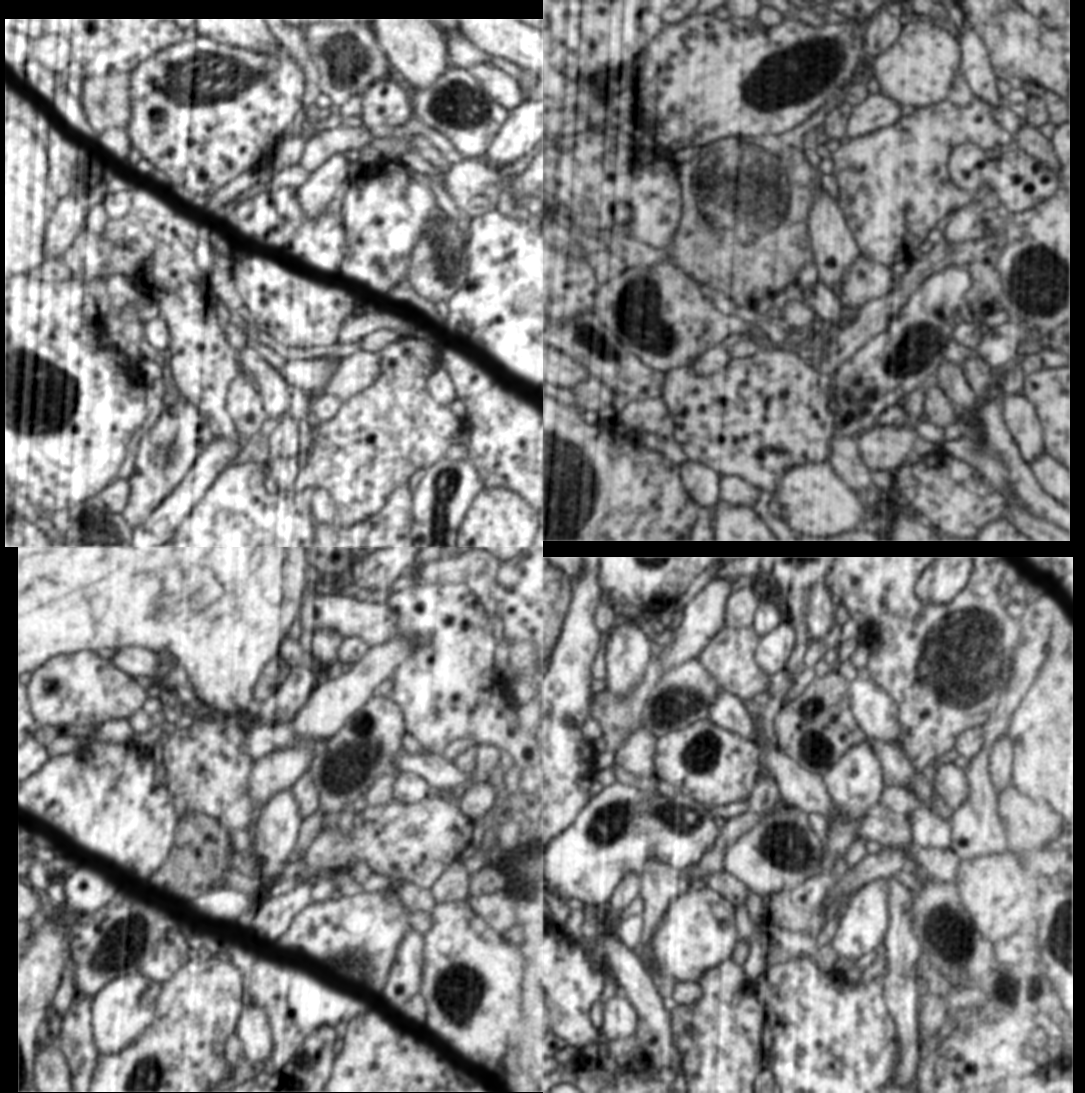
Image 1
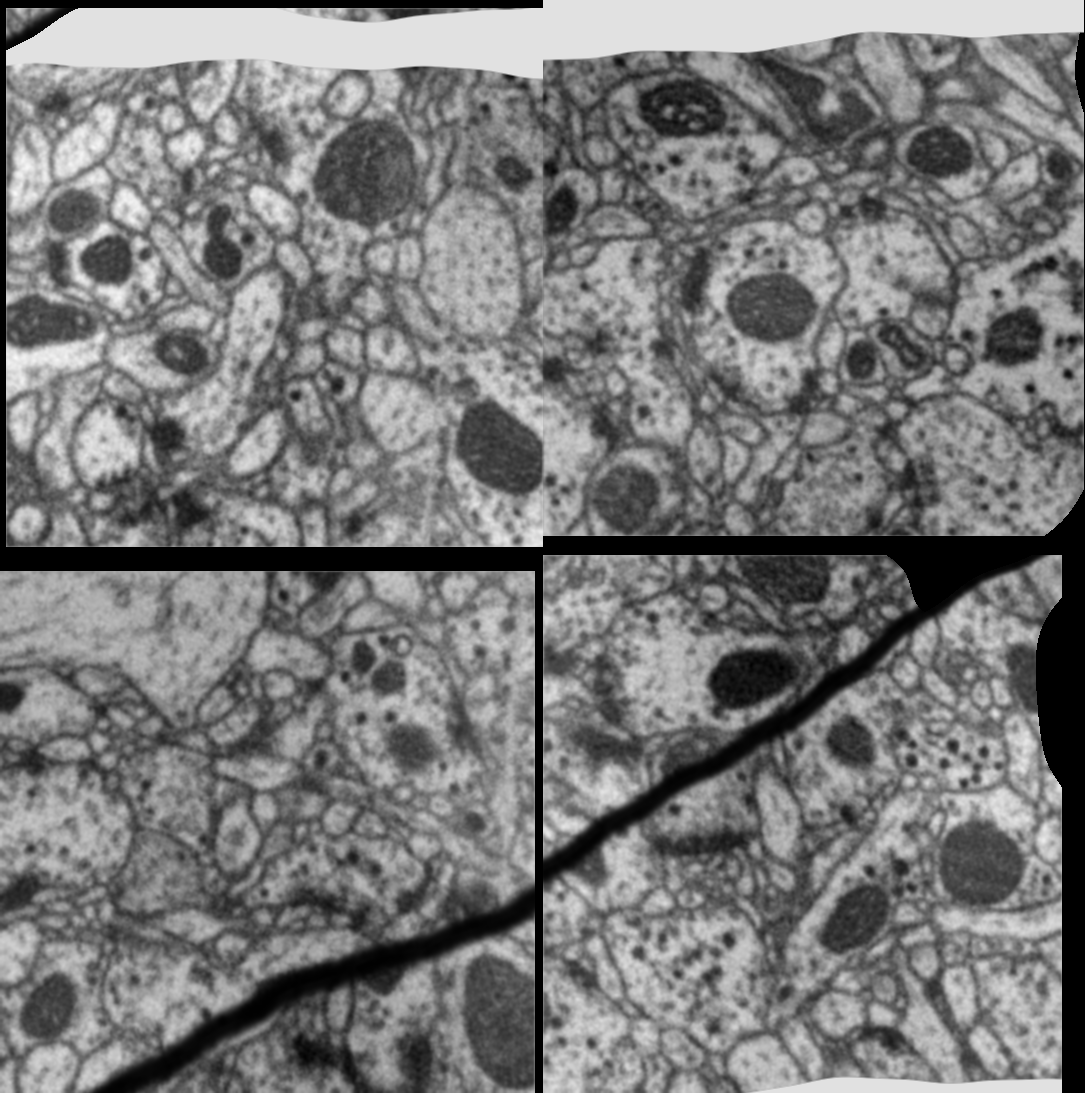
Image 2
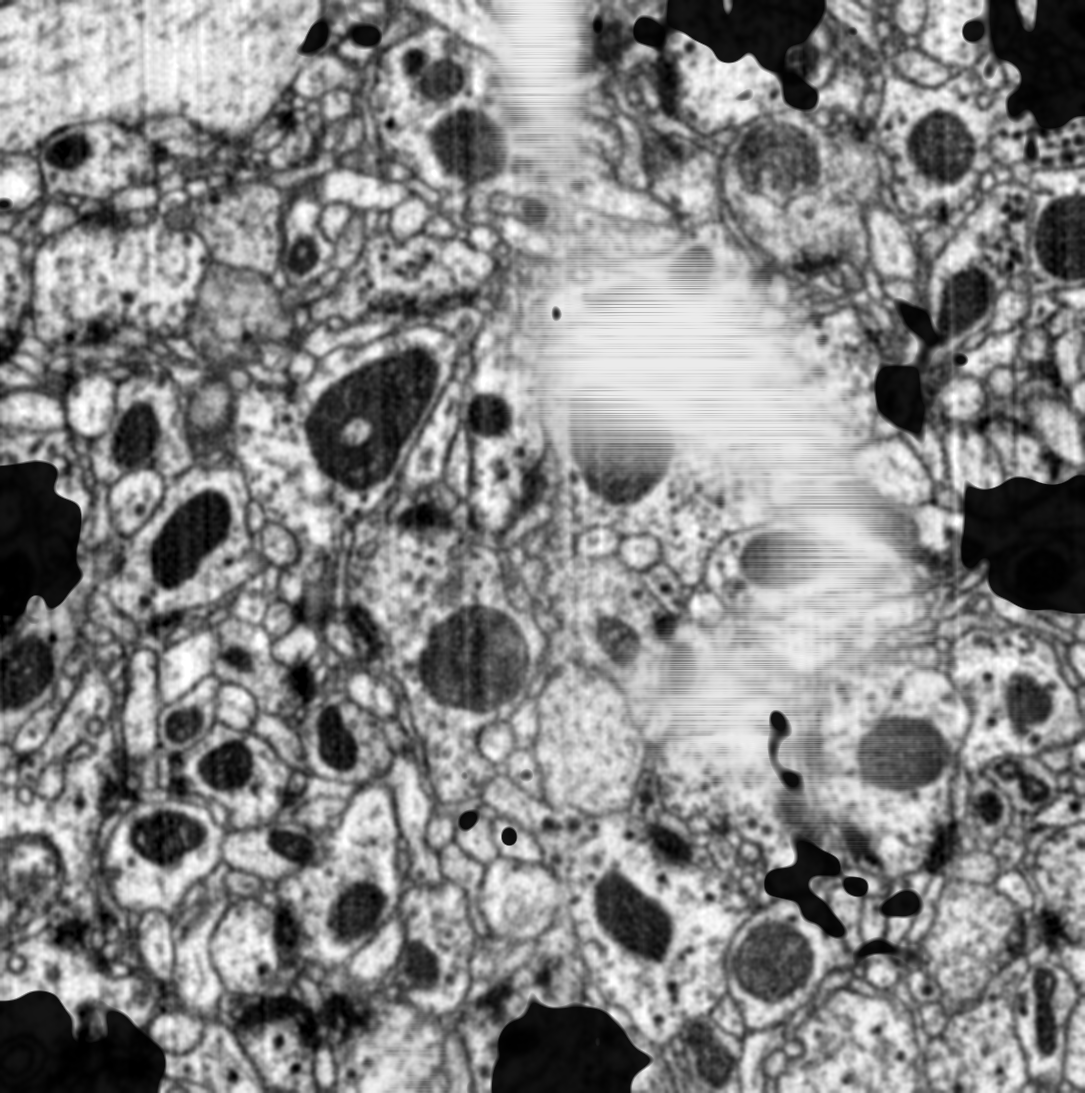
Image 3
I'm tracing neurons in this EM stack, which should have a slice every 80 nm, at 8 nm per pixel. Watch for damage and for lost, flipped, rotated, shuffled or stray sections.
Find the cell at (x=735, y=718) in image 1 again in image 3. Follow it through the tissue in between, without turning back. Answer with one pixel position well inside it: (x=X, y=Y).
(x=235, y=707)

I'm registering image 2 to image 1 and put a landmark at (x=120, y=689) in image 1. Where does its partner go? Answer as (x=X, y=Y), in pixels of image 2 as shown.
(x=67, y=704)

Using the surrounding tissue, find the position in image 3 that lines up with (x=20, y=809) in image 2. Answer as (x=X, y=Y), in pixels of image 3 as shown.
(x=89, y=258)

